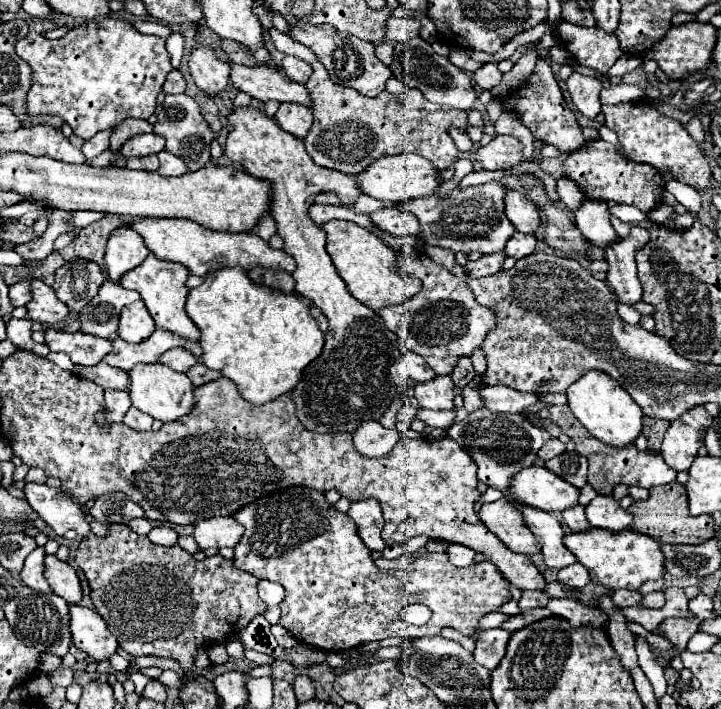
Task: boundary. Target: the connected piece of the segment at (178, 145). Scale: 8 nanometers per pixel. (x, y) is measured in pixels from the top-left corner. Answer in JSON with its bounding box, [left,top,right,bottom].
[153,94,213,172]

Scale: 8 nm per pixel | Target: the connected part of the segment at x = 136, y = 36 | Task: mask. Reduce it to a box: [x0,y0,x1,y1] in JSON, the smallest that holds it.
[15,18,173,140]

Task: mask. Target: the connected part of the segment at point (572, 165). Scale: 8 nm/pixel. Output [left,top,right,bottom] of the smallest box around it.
[563,140,663,212]

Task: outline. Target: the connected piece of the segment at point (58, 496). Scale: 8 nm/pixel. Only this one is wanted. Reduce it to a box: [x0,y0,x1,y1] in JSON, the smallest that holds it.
[25,484,91,536]

